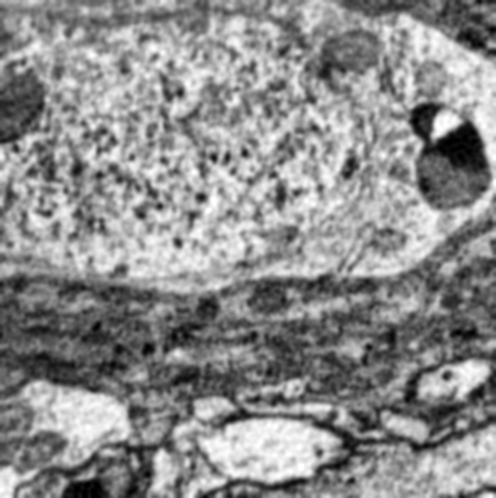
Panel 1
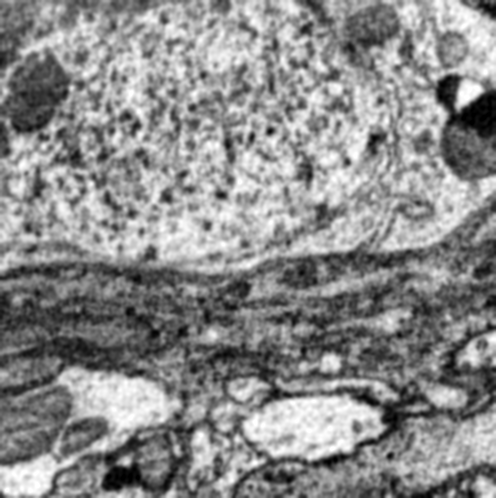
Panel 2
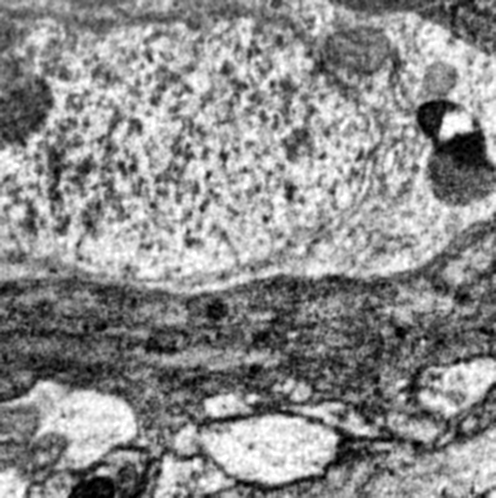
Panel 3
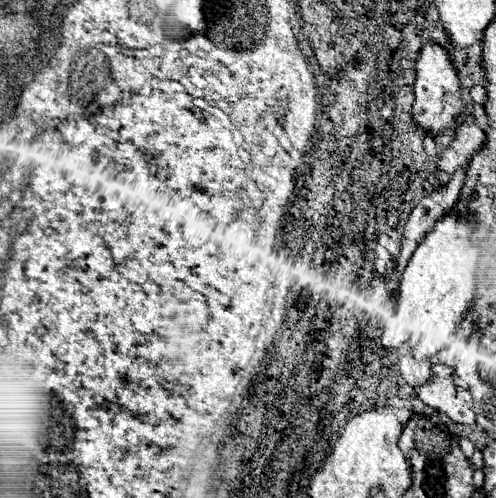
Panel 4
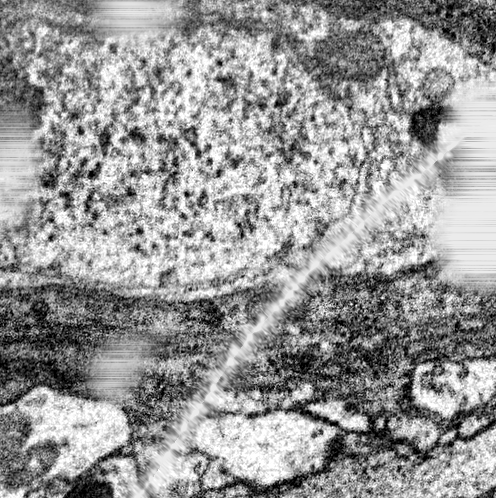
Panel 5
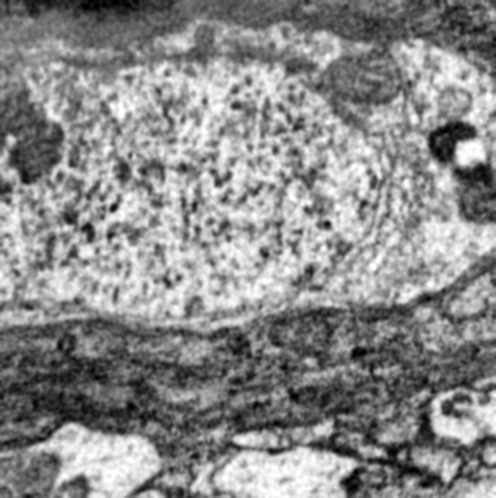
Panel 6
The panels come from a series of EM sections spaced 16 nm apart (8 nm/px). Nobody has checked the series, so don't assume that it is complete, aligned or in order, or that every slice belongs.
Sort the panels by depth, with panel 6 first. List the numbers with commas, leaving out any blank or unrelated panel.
6, 5, 3, 4, 1, 2

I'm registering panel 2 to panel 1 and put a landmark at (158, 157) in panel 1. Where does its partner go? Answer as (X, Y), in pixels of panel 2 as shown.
(184, 139)

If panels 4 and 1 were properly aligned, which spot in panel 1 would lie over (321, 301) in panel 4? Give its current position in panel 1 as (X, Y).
(211, 329)

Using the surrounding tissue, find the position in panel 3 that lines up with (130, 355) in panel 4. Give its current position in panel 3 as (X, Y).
(109, 164)

